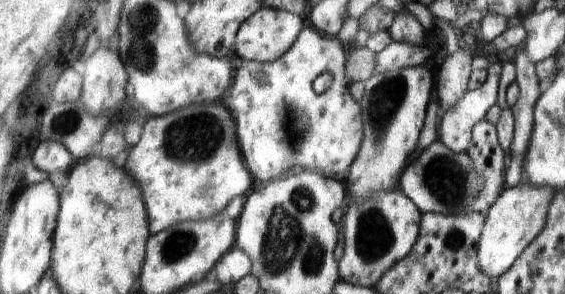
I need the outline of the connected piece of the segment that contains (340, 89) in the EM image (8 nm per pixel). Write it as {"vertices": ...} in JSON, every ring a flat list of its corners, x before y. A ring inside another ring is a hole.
{"vertices":[[305,27,299,39,291,48,273,62,260,63,245,61,237,69,237,77,225,101,221,102,235,115,238,122,238,136,249,171,259,181,269,181,275,175,291,171,291,167,302,170,322,172,329,176,346,175,359,155,359,145,364,139,359,105,351,97,349,85,345,81,345,49,336,37,325,36,314,27],[329,71,333,75,332,85,321,95,311,89,317,75]]}

